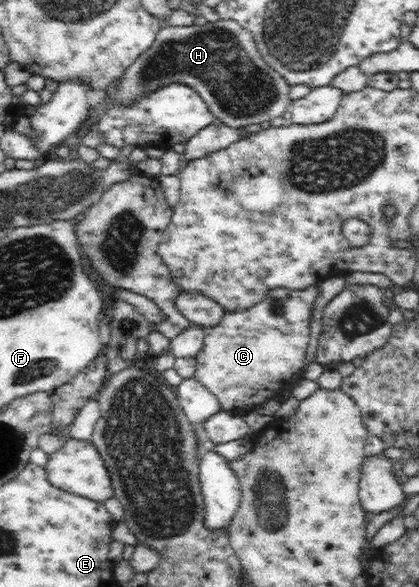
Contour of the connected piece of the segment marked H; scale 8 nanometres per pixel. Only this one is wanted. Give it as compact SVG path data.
M219 19L211 24L174 26L164 24L157 33L156 40L149 46L137 60L129 65L116 83L109 86L109 90L102 93L107 105L105 109L113 106L121 107L122 104L137 103L145 95L156 91L158 87L169 86L169 83L181 83L194 88L205 101L211 114L223 126L233 129L241 129L252 124L261 126L270 125L272 120L282 117L285 111L289 110L293 100L289 97L290 84L285 82L279 72L275 72L265 62L253 35L238 24L237 21L223 21Z

